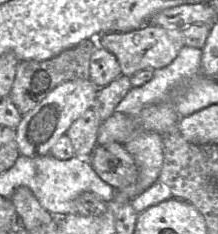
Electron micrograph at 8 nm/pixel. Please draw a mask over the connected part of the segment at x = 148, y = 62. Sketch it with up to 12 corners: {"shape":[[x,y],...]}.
{"shape":[[147,24],[108,32],[98,46],[128,77],[168,66],[185,46],[182,29]]}

